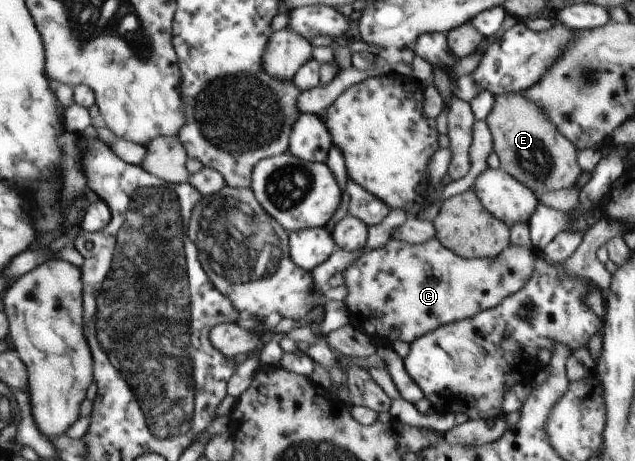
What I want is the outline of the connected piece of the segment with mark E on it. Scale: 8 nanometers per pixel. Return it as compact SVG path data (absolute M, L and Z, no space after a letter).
M522 92L494 96L494 104L486 119L494 141L494 152L500 159L500 168L515 176L521 183L530 187L539 197L544 191L562 190L573 187L583 174L577 161L578 149L550 122L543 108L527 99Z

